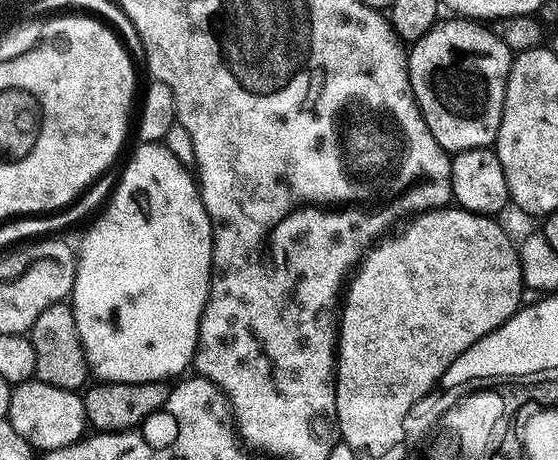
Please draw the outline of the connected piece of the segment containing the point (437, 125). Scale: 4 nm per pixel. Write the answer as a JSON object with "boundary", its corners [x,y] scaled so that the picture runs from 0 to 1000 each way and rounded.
{"boundary":[[[855,43],[812,46],[819,48],[785,46],[749,91],[738,93],[729,117],[733,180],[758,261],[765,261],[765,278],[772,278],[772,296],[780,296],[783,311],[799,330],[876,322],[891,304],[912,172],[912,141],[919,137],[921,120],[875,54]]]}

